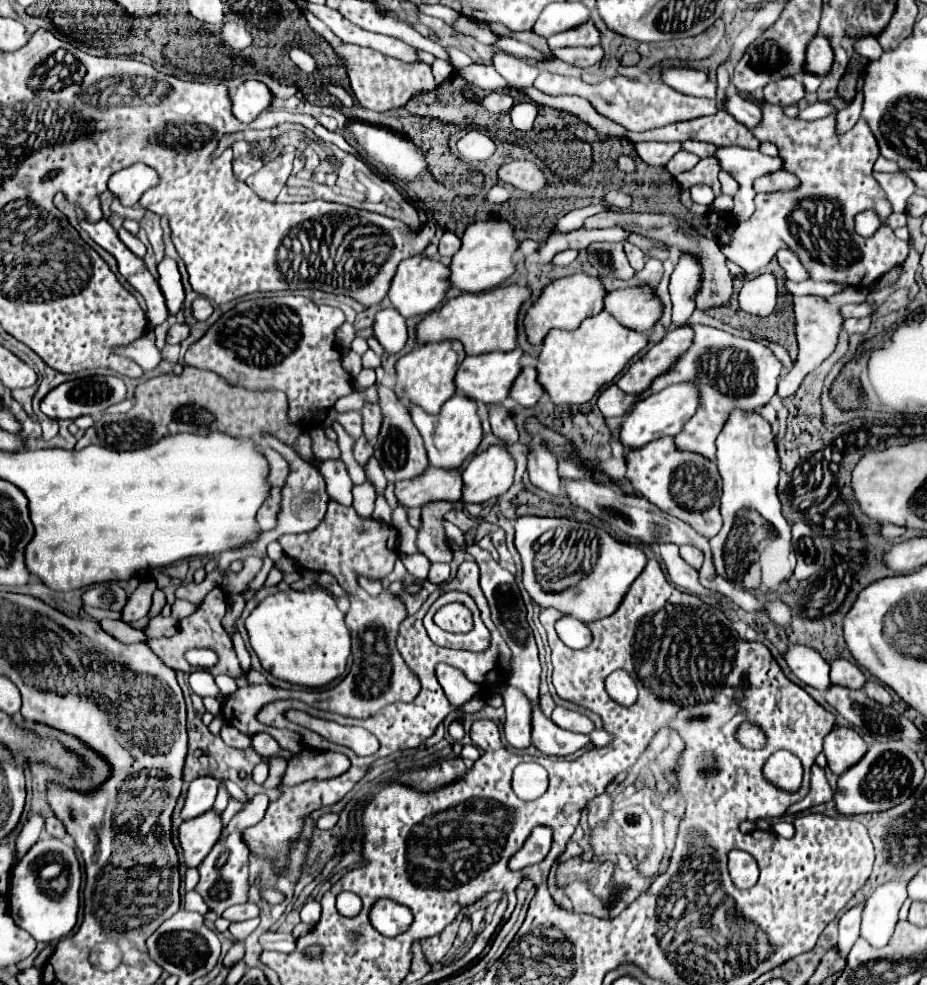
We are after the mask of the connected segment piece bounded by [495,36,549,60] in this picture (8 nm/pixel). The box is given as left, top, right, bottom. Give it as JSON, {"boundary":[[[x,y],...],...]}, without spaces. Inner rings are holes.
{"boundary":[[[499,36],[495,46],[499,50],[505,50],[505,52],[511,52],[515,56],[525,56],[525,58],[535,58],[535,60],[541,60],[541,58],[549,58],[537,50],[533,50],[529,44],[523,44],[519,40],[513,40],[513,38],[507,38],[507,36]]]}

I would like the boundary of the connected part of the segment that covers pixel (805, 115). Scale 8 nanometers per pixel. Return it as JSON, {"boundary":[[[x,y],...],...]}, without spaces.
{"boundary":[[[815,102],[813,106],[809,106],[803,112],[799,112],[799,118],[801,120],[815,120],[815,118],[823,118],[823,116],[827,116],[831,112],[835,112],[833,106],[825,104],[825,102]]]}

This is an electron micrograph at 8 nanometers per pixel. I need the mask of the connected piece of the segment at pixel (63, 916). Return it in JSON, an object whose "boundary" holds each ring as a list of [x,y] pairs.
{"boundary":[[[59,838],[37,840],[31,850],[21,858],[21,862],[13,868],[9,879],[10,915],[27,930],[37,942],[57,942],[67,936],[79,912],[79,886],[81,886],[81,870],[75,848],[65,844]]]}

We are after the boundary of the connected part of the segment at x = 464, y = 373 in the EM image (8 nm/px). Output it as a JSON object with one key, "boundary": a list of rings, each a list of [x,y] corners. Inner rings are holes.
{"boundary":[[[515,348],[513,352],[489,352],[483,356],[467,356],[455,374],[455,386],[459,392],[463,392],[467,398],[475,402],[501,404],[507,398],[513,380],[521,370],[521,364],[519,364],[521,356],[523,356],[521,348]]]}

